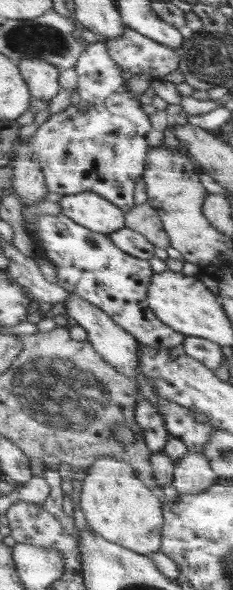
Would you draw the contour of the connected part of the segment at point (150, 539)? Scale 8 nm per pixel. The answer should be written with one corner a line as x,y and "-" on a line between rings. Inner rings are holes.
103,456
86,470
87,477
83,482
81,507
90,529
104,538
134,550
143,555
153,558
152,554
162,550
163,538
165,536
165,500
160,493
155,493
140,477
138,469
126,459
115,456

